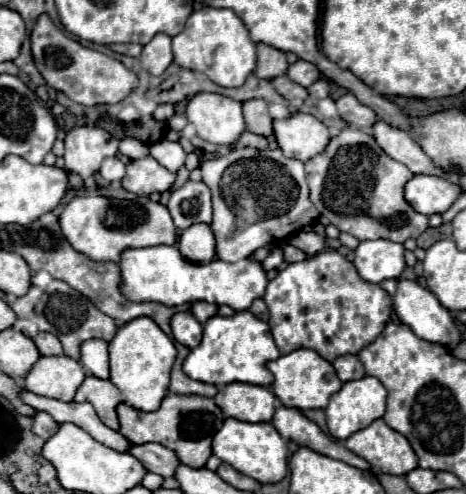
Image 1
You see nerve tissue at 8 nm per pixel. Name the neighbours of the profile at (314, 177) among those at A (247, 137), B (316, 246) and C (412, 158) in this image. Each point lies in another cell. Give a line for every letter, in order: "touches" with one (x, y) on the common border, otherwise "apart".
A: apart
B: apart
C: touches (390, 155)

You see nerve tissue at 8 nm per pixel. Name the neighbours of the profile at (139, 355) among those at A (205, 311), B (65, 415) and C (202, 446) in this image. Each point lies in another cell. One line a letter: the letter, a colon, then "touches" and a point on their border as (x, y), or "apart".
A: apart
B: apart
C: touches (141, 409)

